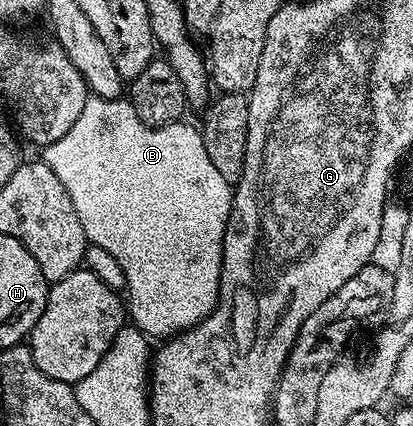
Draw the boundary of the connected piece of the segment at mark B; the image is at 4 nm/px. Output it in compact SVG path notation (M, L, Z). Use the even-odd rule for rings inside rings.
M90 96L86 100L86 108L82 108L82 116L78 116L78 120L74 120L74 128L70 128L70 132L66 132L66 136L62 136L62 140L54 140L54 144L43 147L42 160L47 166L52 169L54 176L58 176L58 180L62 180L62 184L66 188L66 192L70 196L70 200L74 204L74 212L78 212L78 220L82 220L82 228L86 232L89 243L93 247L96 246L100 250L105 250L114 261L120 265L120 270L124 273L124 282L128 285L128 298L126 294L126 314L130 319L131 325L136 329L141 330L142 333L147 334L149 339L167 340L177 334L183 334L184 331L190 329L191 326L196 326L212 309L216 306L216 301L220 298L220 273L222 272L222 260L224 259L224 233L226 232L226 224L228 223L228 217L232 211L232 195L234 193L233 183L226 180L226 176L222 176L222 172L218 172L218 168L214 168L214 164L210 161L210 156L206 152L206 144L204 143L203 133L199 129L196 130L192 126L187 126L187 121L181 120L178 122L171 122L169 126L148 126L138 116L138 112L132 107L131 101L125 100L123 97L119 98L97 98Z

